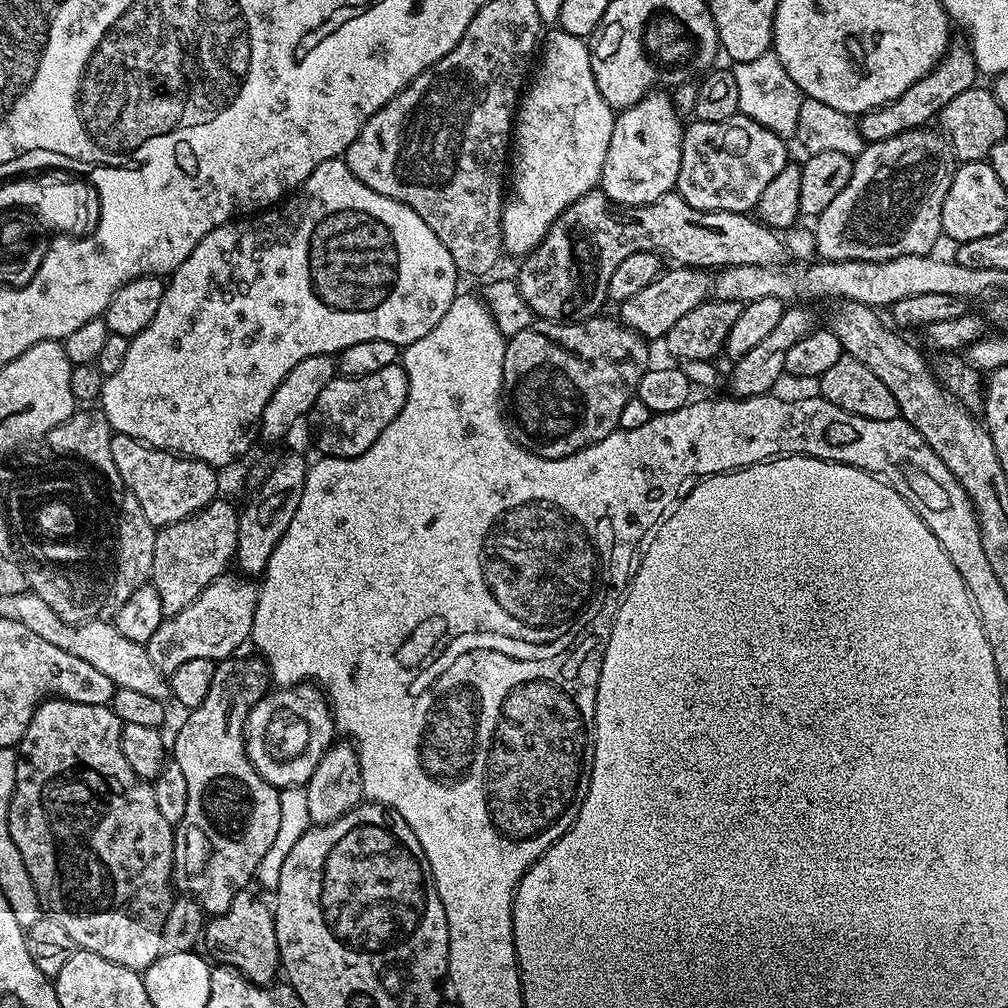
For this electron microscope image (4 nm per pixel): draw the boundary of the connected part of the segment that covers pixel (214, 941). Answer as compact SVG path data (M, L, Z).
M245 890L239 892L236 897L230 902L230 906L225 912L213 915L207 921L204 934L202 937L203 943L208 943L208 948L217 957L219 963L228 964L232 968L239 970L241 974L248 980L253 980L256 984L265 986L271 985L272 980L281 971L280 967L280 951L278 950L278 942L276 941L276 918L271 907L268 908L256 896L251 896L251 891Z

